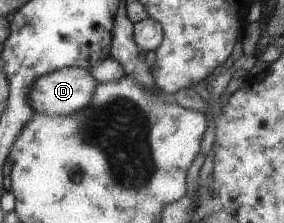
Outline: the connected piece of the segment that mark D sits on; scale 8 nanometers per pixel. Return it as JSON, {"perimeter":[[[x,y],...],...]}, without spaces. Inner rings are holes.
{"perimeter":[[[75,66],[55,69],[41,75],[29,89],[27,99],[35,114],[63,117],[73,115],[85,105],[95,91],[97,82],[89,71]]]}

